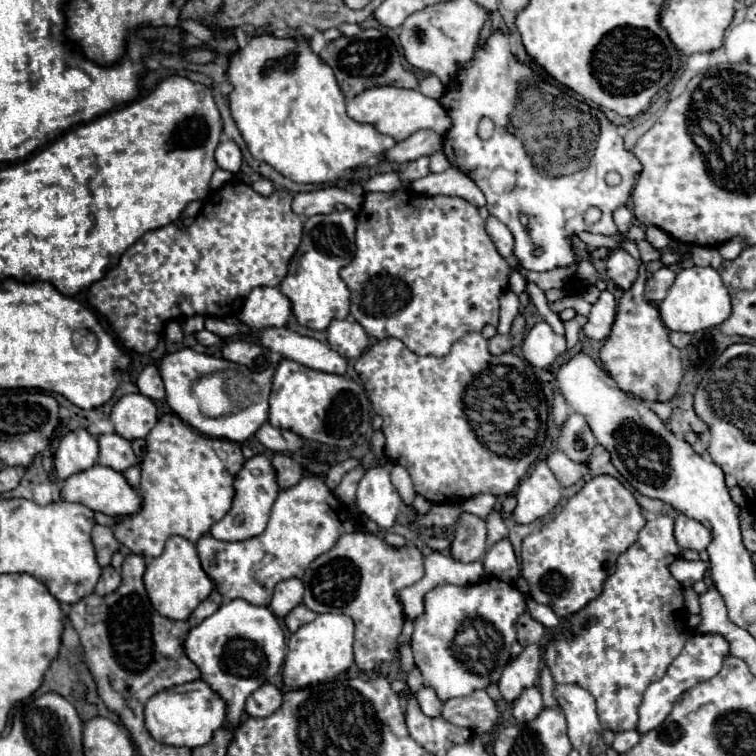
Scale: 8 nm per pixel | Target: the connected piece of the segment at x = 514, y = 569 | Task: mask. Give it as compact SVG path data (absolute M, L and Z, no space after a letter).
M501 539L497 541L485 555L483 559L483 567L485 573L491 577L497 577L501 581L515 581L519 579L519 563L515 559L513 547L509 543L509 539Z

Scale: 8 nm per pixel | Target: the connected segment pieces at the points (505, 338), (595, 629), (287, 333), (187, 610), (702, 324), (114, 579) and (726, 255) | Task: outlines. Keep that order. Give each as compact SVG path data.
M517 315L509 335L495 335L495 337L489 339L489 351L493 355L507 353L523 341L523 335L525 335L525 319L523 319L523 315Z
M659 515L655 521L649 521L641 529L639 539L617 559L617 569L605 581L603 593L589 605L585 605L585 609L573 613L561 633L555 633L545 643L543 661L545 667L549 667L553 681L557 685L577 683L587 689L597 703L597 715L603 729L627 731L637 727L637 707L647 685L659 681L665 675L667 667L679 655L687 641L683 621L671 607L671 599L675 595L681 595L681 585L669 571L669 565L679 557L679 553L681 547L673 537L673 519L669 515Z
M271 327L265 331L253 331L261 345L269 347L273 353L283 355L285 359L293 359L305 367L325 371L325 373L347 373L347 359L333 351L327 343L321 343L313 337L303 337L289 327Z
M177 535L167 539L163 555L149 561L143 581L155 611L169 619L187 619L193 613L193 609L201 601L205 601L215 589L213 579L201 569L195 545L185 537L177 537Z
M691 267L677 273L675 283L671 285L667 297L659 303L659 313L663 323L671 331L697 333L701 329L717 327L731 315L729 291L721 281L721 275L711 267Z
M109 565L109 567L103 567L103 573L101 573L101 579L99 579L97 587L95 587L95 593L97 595L109 595L119 585L121 585L121 575Z
M733 237L733 239L729 239L727 243L723 243L723 245L719 247L719 253L723 255L723 259L735 259L745 247L747 247L747 245L745 245L743 237Z

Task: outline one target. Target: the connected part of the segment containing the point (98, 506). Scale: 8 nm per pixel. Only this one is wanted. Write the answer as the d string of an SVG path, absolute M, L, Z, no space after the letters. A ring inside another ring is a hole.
M93 465L91 469L87 471L81 471L73 477L69 477L65 483L63 483L63 489L61 489L61 497L65 501L73 501L73 503L81 503L93 511L101 511L105 515L133 515L141 509L141 497L139 493L127 483L127 479L123 477L123 473L115 471L115 469L109 469L109 467L103 467L103 465Z

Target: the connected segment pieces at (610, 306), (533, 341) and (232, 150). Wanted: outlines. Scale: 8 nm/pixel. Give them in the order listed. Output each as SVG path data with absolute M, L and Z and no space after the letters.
M607 289L601 291L599 301L593 305L593 309L589 313L589 321L583 327L583 331L589 339L603 341L609 337L609 331L611 331L611 325L615 319L615 307L617 307L617 303L615 303L613 293Z
M537 323L523 341L523 357L533 367L551 365L565 351L565 337L555 335L547 323Z
M227 139L223 141L217 151L215 151L215 161L221 169L225 171L231 171L231 173L237 173L239 167L241 167L241 161L243 161L243 155L241 155L241 149L235 141Z

